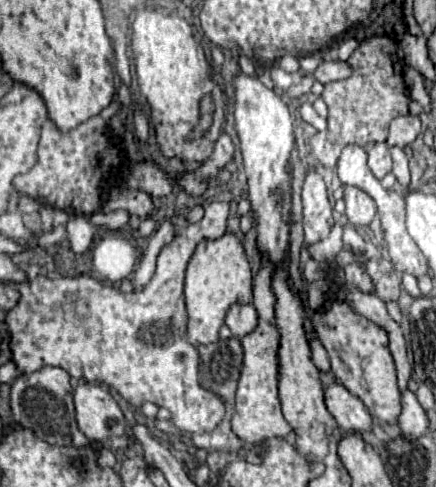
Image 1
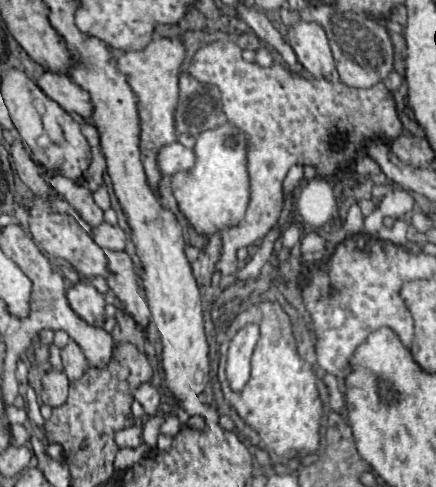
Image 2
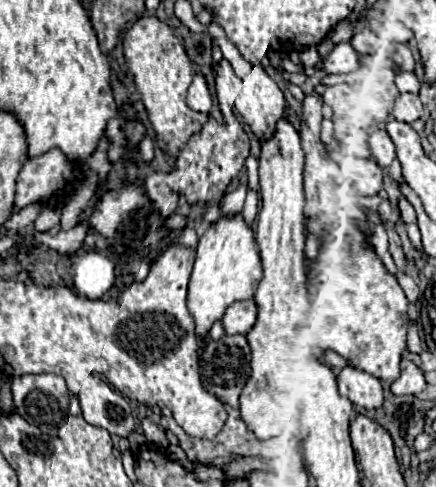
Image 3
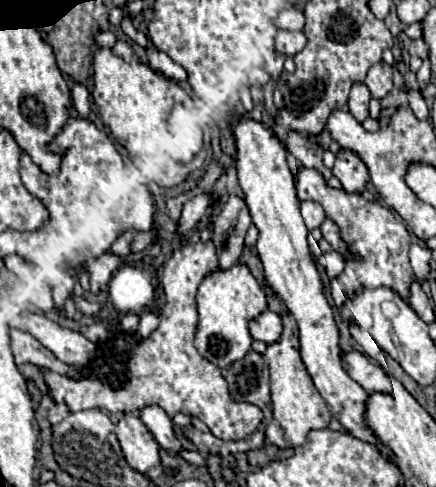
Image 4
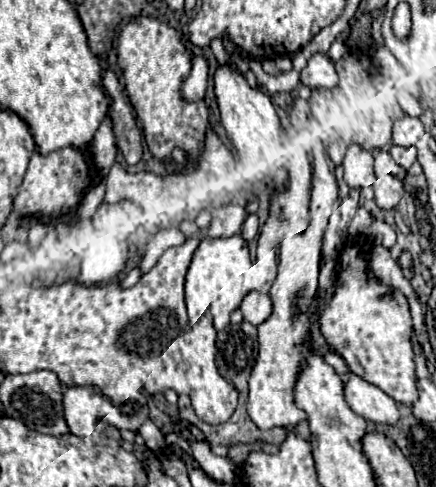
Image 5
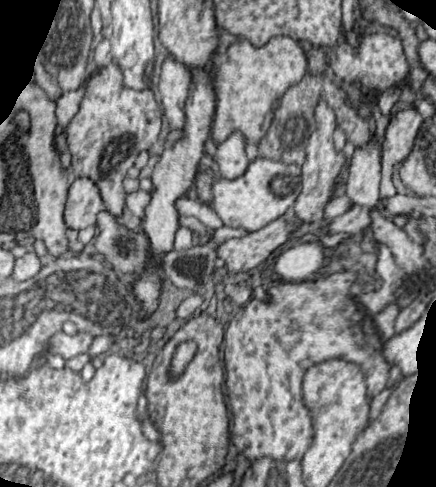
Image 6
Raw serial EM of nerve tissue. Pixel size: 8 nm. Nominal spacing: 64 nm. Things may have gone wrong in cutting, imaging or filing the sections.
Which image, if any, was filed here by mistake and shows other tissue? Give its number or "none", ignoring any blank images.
none

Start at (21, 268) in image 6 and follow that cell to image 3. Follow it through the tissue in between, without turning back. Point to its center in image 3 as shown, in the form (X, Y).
(384, 149)

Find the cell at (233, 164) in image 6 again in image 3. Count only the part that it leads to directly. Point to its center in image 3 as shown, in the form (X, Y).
(239, 319)

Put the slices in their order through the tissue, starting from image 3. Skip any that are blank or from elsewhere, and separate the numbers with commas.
3, 5, 1, 2, 4, 6

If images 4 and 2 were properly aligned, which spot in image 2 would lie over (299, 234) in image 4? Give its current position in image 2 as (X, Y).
(138, 246)

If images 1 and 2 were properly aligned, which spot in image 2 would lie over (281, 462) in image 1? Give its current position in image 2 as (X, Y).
(121, 26)

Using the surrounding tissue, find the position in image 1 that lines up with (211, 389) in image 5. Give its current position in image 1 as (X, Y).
(196, 401)

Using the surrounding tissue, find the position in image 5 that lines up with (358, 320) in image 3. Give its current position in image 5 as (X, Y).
(366, 329)

